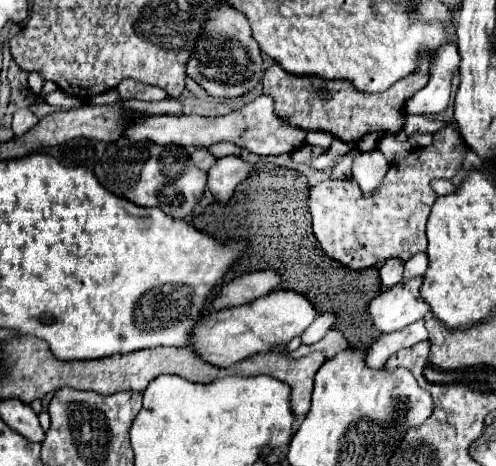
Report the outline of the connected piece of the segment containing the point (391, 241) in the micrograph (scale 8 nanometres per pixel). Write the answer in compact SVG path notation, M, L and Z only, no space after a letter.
M446 126L432 134L432 144L426 148L414 148L408 158L390 162L390 170L380 182L380 186L364 194L360 184L354 178L344 178L336 182L320 182L310 190L308 196L308 208L312 214L312 228L314 236L318 238L322 250L350 270L364 270L370 266L376 266L378 262L386 262L390 258L398 258L402 262L410 260L414 254L426 250L426 220L430 214L430 206L438 198L438 194L432 190L430 182L434 178L454 178L456 172L462 168L466 146L462 136L454 126Z

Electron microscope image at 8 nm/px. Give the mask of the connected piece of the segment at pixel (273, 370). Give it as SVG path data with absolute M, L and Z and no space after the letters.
M266 352L266 354L256 354L252 358L246 358L244 362L236 362L236 366L230 366L224 370L224 376L230 376L230 374L240 374L240 376L258 376L258 374L268 374L284 384L290 386L290 406L292 406L292 412L296 416L306 416L308 410L310 410L310 394L312 394L312 386L314 386L314 376L316 376L316 370L326 362L326 354L324 352L310 352L308 356L304 358L290 358L282 352Z

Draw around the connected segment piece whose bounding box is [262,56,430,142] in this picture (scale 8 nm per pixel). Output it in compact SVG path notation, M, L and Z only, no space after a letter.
M422 56L420 66L408 78L392 84L386 92L364 94L354 90L346 80L320 80L320 78L300 78L288 74L282 66L272 64L262 78L262 92L274 100L274 112L284 122L292 122L300 130L324 130L334 134L342 142L358 142L370 132L398 132L404 126L404 104L428 82L430 58Z

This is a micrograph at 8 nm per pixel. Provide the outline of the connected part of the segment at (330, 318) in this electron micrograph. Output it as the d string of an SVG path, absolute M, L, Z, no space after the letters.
M330 312L320 314L320 316L312 322L312 326L308 326L308 330L304 330L304 334L300 336L302 344L306 344L306 346L316 344L320 338L324 338L324 334L332 328L334 322L336 322L336 316L334 316L334 314L330 314Z

